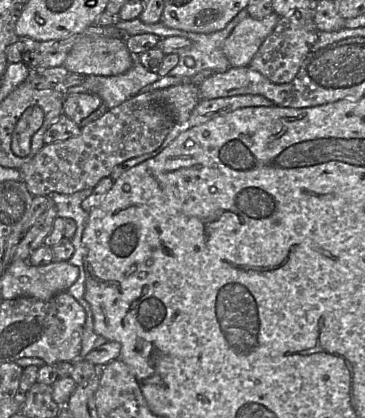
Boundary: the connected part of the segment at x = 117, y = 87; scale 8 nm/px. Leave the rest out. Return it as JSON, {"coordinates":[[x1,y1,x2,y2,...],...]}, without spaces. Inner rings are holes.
{"coordinates":[[131,54,131,58,132,66,125,73,116,76,86,76,82,84,70,87,66,92,96,94,108,109,119,106,160,78,157,72,149,71,142,65,139,55]]}

